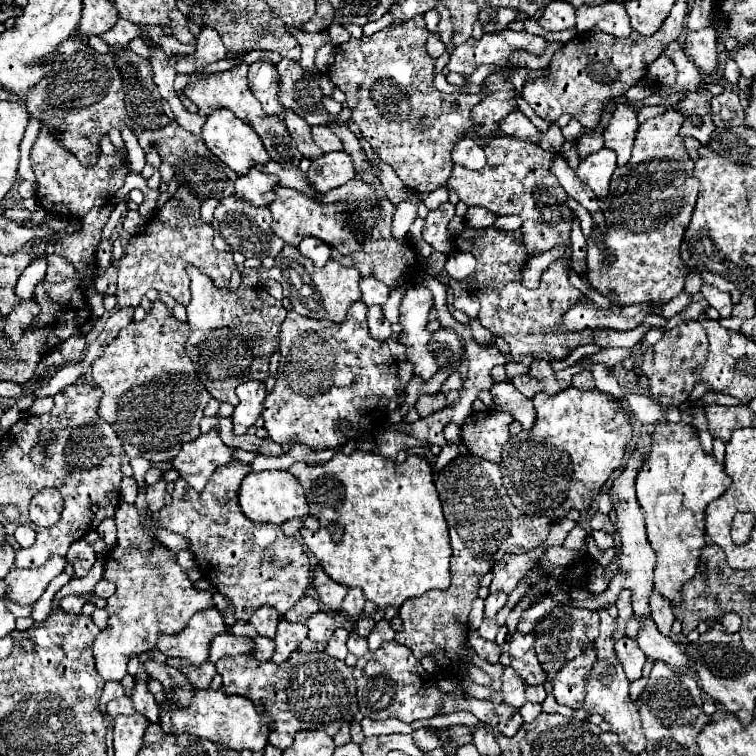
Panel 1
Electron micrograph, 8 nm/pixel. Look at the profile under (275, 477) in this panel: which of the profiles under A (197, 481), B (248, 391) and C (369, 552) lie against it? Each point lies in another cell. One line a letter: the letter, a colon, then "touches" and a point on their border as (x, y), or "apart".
A: apart
B: apart
C: touches (302, 488)

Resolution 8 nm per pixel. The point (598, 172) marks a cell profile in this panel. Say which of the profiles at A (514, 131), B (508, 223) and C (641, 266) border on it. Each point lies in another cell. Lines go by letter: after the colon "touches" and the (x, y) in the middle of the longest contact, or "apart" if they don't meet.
A: apart
B: apart
C: touches (611, 178)

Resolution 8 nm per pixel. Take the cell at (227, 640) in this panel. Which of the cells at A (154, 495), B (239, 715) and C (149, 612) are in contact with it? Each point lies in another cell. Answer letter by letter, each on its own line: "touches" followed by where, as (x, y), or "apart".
A: apart
B: apart
C: apart

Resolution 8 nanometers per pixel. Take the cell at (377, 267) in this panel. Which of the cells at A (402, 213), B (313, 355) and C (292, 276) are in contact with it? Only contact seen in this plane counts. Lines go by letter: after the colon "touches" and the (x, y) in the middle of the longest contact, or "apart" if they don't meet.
A: touches (391, 228)
B: apart
C: touches (348, 266)

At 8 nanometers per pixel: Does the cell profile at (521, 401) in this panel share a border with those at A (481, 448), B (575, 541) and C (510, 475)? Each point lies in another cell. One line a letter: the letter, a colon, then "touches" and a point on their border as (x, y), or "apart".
A: touches (504, 411)
B: apart
C: touches (535, 416)

